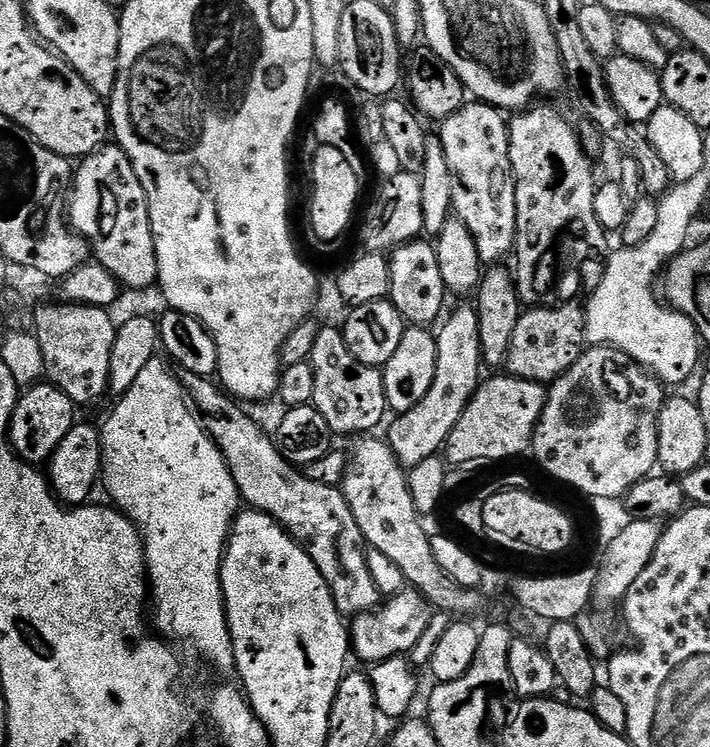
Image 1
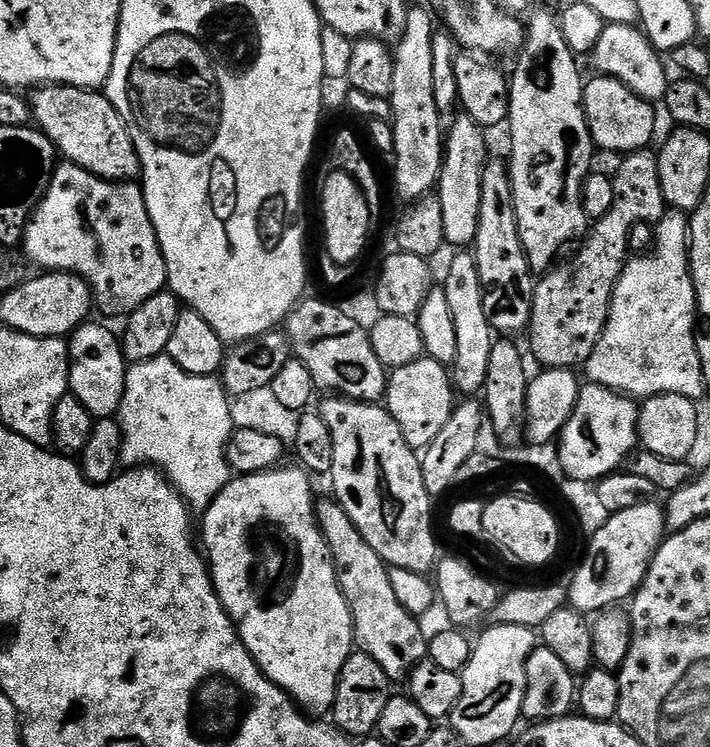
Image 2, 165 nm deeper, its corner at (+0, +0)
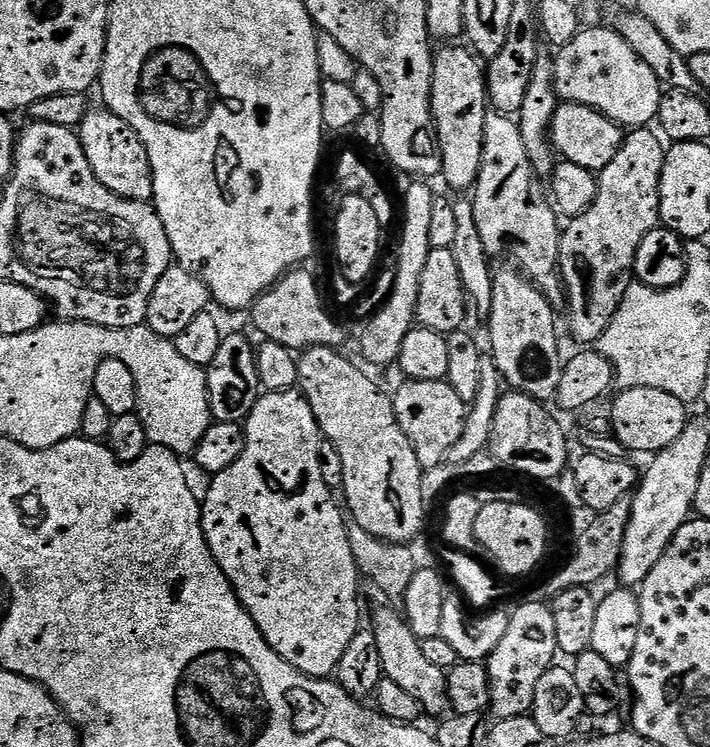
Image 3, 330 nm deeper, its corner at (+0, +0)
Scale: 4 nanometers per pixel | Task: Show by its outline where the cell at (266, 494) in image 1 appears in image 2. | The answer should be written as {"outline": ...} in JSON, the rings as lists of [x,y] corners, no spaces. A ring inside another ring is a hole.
{"outline":[[[321,499],[317,503],[316,521],[328,540],[338,586],[352,615],[355,647],[370,654],[370,658],[374,658],[374,662],[378,662],[378,666],[386,670],[393,682],[407,681],[421,660],[428,655],[429,637],[424,636],[423,630],[420,629],[421,621],[410,615],[402,606],[402,602],[398,602],[390,583],[389,565],[368,545],[366,538],[358,534],[358,526],[350,522],[346,510],[342,510],[342,506],[337,504],[335,499]]]}

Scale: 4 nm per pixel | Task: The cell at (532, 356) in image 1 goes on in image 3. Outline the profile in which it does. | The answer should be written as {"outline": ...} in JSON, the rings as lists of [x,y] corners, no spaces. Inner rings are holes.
{"outline":[[[651,127],[638,128],[625,135],[624,145],[618,150],[618,154],[614,154],[614,162],[610,162],[610,166],[598,173],[600,190],[598,198],[594,198],[594,206],[590,206],[590,210],[586,210],[581,216],[571,217],[560,234],[560,276],[564,280],[568,328],[572,331],[573,338],[581,340],[584,343],[581,345],[584,346],[595,345],[606,326],[610,326],[610,318],[614,318],[626,290],[634,282],[631,270],[634,254],[638,254],[642,238],[646,238],[646,234],[650,234],[650,230],[660,224],[660,187],[666,144],[652,131]]]}

